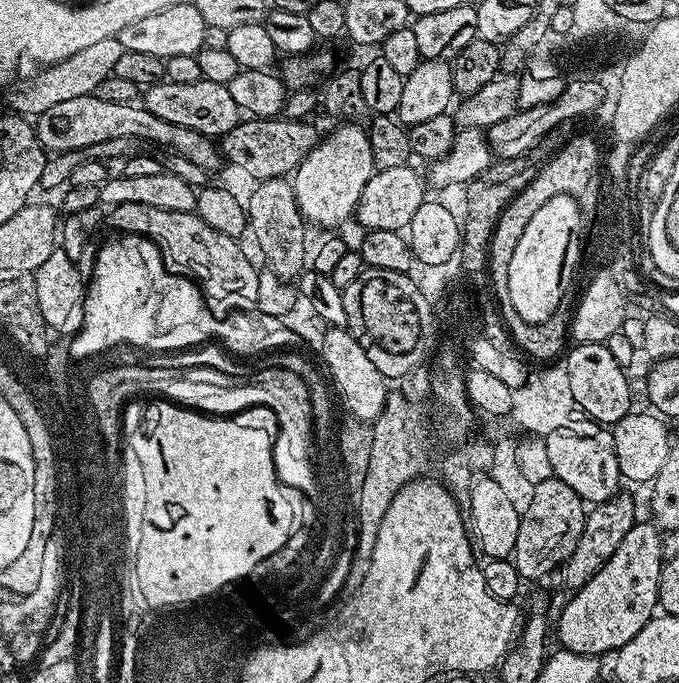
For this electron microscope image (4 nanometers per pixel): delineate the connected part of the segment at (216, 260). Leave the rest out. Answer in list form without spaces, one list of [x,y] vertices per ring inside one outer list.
[[[124,202],[122,206],[110,209],[106,216],[106,224],[107,227],[117,228],[117,233],[144,236],[150,242],[154,242],[167,263],[177,273],[191,277],[200,291],[211,301],[213,316],[220,318],[237,310],[251,309],[255,305],[260,272],[240,249],[241,241],[235,236],[221,234],[219,230],[206,226],[206,222],[202,222],[202,218],[195,212],[162,210],[159,206]]]

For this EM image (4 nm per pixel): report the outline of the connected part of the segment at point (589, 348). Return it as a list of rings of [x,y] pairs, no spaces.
[[[573,343],[567,349],[566,363],[575,407],[581,413],[584,411],[589,421],[596,421],[603,426],[613,426],[624,415],[633,411],[632,388],[628,385],[627,374],[624,373],[627,372],[625,365],[614,362],[614,354],[610,354],[607,343]]]

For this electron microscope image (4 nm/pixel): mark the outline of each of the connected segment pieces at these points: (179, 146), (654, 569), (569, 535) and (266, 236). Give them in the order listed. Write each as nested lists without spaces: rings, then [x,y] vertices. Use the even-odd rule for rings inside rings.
[[[94,95],[70,98],[35,117],[34,127],[38,142],[48,154],[82,150],[112,138],[140,138],[149,145],[161,144],[161,149],[177,152],[209,174],[215,173],[215,168],[222,164],[222,153],[213,137],[203,136],[200,130],[190,130],[186,126],[174,126],[174,122],[162,122],[162,118],[154,118],[154,114],[136,102],[102,102]]]
[[[642,520],[634,524],[609,560],[585,582],[581,589],[569,597],[571,599],[561,610],[558,622],[556,624],[555,621],[554,624],[554,634],[555,637],[556,634],[558,636],[561,649],[598,658],[606,652],[612,654],[619,651],[634,638],[634,635],[638,634],[639,630],[642,630],[646,622],[655,615],[658,606],[658,581],[661,578],[663,564],[661,540],[661,531],[655,523],[649,521],[646,523]]]
[[[553,478],[538,482],[533,488],[534,496],[530,508],[520,517],[518,542],[510,557],[524,582],[540,580],[552,571],[555,573],[564,564],[575,550],[575,544],[583,532],[586,515],[585,502],[565,482]]]
[[[288,178],[278,180],[261,180],[255,185],[249,196],[246,196],[246,207],[248,209],[248,226],[250,236],[256,239],[260,252],[264,255],[267,271],[273,272],[276,277],[285,282],[292,282],[303,268],[306,268],[306,252],[304,256],[304,228],[306,221],[300,212],[296,201],[296,195],[292,189],[292,181]]]

